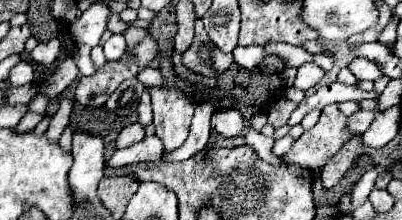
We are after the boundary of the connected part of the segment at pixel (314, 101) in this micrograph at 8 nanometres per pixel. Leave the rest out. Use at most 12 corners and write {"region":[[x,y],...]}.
{"region":[[340,82],[306,96],[290,114],[288,126],[298,124],[312,108],[344,100],[364,100],[358,86]]}

